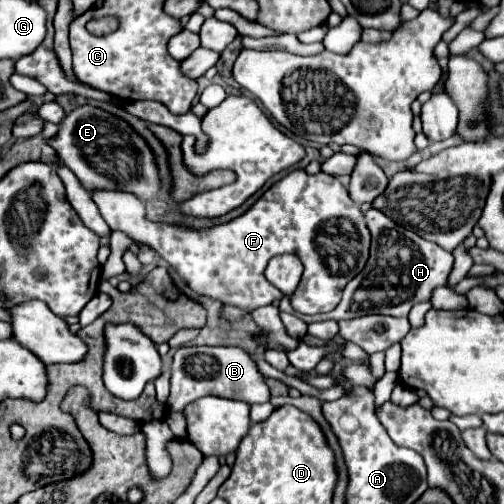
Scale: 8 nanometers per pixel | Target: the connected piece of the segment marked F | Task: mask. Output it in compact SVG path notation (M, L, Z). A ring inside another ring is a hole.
M293 170L279 182L275 182L243 216L215 226L211 230L189 230L181 226L169 226L169 224L155 224L145 220L143 214L143 202L135 198L135 194L121 192L121 190L93 190L91 192L95 204L101 210L103 220L109 224L111 230L119 230L127 234L129 238L137 242L149 244L153 250L161 254L175 270L177 274L187 280L187 284L205 296L217 298L221 304L231 302L231 306L251 306L251 310L259 306L273 304L275 300L281 300L283 294L279 288L275 288L265 278L265 266L267 262L277 254L295 254L301 258L305 272L297 286L297 290L291 296L291 304L301 314L323 314L331 312L341 302L341 292L345 284L363 270L367 258L369 258L369 230L363 218L363 212L355 202L351 202L347 188L339 182L339 178L331 174L315 174L309 176L305 170Z

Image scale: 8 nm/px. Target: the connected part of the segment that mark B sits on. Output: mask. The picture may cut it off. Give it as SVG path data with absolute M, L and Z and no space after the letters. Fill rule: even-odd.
M181 346L171 364L171 394L193 394L203 398L207 394L243 400L247 404L269 402L271 394L249 352L235 346Z

